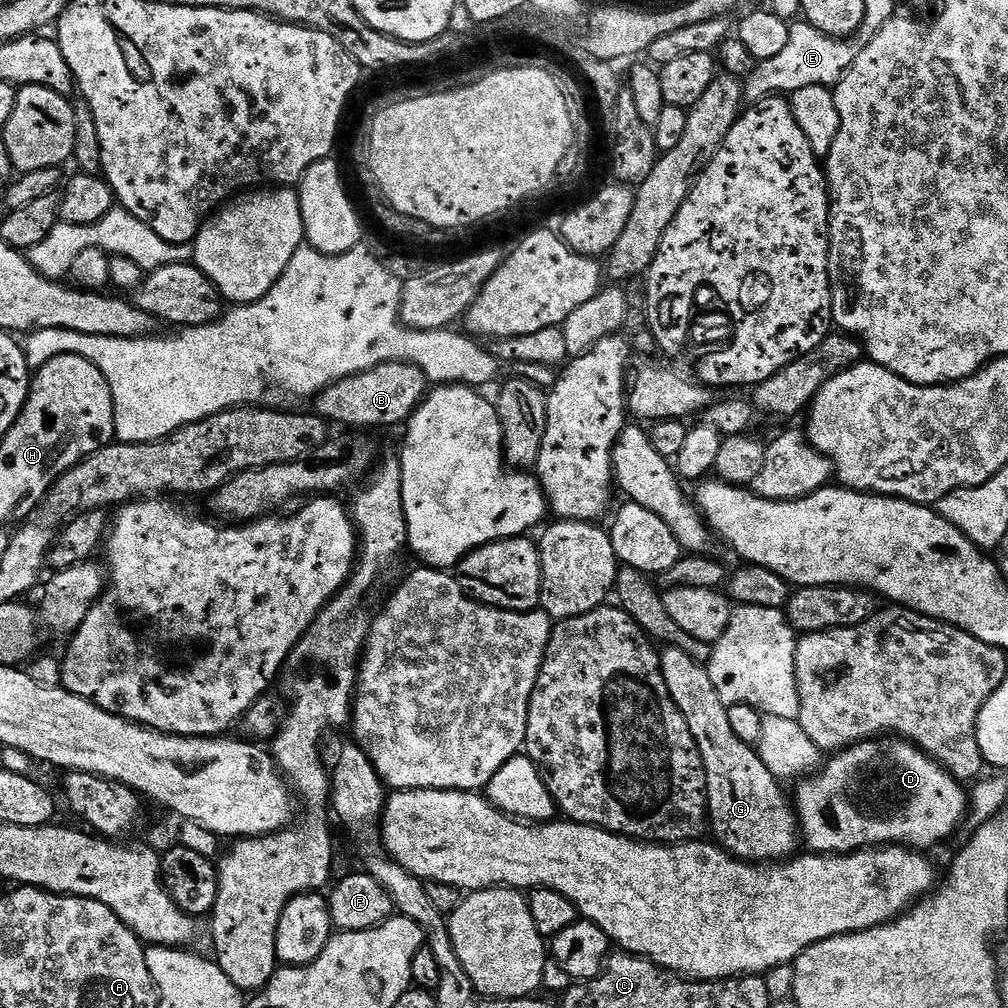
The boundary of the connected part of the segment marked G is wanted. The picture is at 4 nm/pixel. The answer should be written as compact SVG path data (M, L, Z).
M665 647L659 653L660 666L659 673L660 677L666 682L666 690L668 691L669 698L674 702L674 706L682 714L682 718L686 718L686 726L690 730L690 734L694 734L694 742L698 746L698 754L702 754L702 766L704 767L704 773L706 774L706 786L708 787L708 815L707 819L710 821L710 832L712 832L716 837L714 837L715 843L719 847L723 848L725 852L730 856L736 857L738 860L743 860L745 862L784 862L789 859L797 851L796 840L798 844L798 817L794 811L793 805L784 798L784 792L780 787L782 787L781 781L778 780L774 774L770 772L762 764L762 760L759 757L757 749L753 745L742 742L742 738L738 738L734 734L732 729L732 718L729 709L722 702L722 698L718 698L718 690L714 690L714 682L710 682L710 674L708 673L707 667L705 665L698 663L690 654L684 652L682 649L677 647Z

